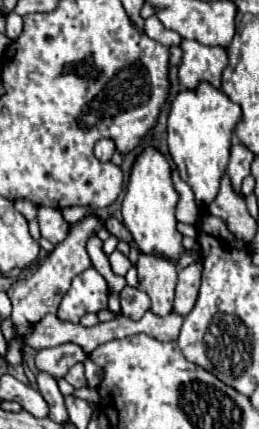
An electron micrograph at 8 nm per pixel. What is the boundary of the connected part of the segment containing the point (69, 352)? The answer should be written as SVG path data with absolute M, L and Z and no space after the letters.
M59 344L53 348L43 348L35 356L35 366L39 372L47 372L56 380L63 378L67 370L83 362L83 350L77 344Z

